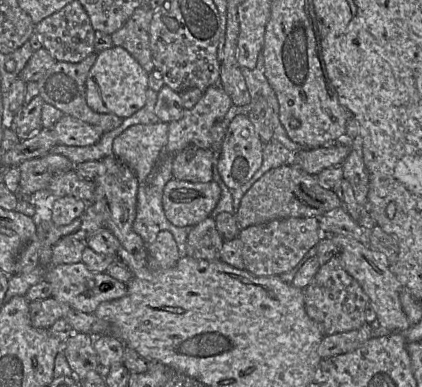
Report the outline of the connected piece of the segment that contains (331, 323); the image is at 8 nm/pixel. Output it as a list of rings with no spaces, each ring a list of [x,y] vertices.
[[[339,255],[320,266],[309,285],[304,288],[304,299],[307,314],[320,325],[324,336],[358,329],[367,322],[365,308],[369,296],[343,267]]]

